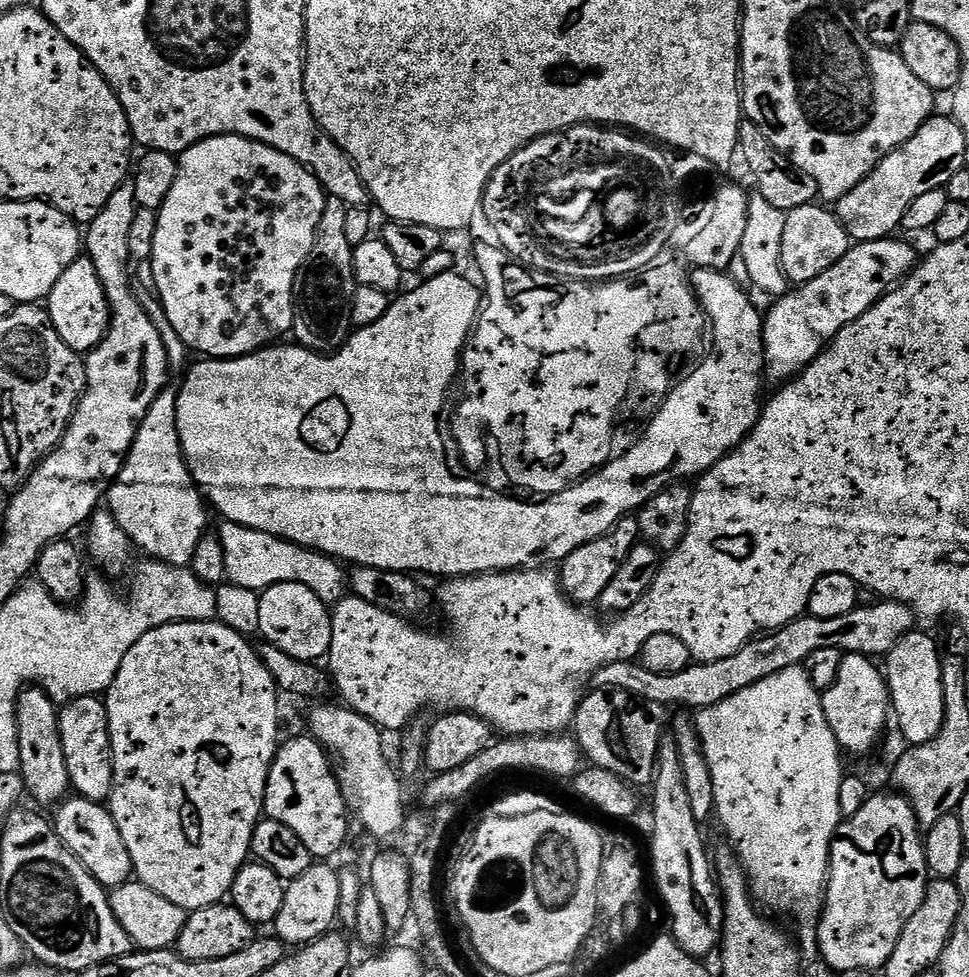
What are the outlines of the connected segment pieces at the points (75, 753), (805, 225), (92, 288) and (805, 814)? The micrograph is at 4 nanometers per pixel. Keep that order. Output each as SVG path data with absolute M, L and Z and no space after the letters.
M87 696L71 700L60 708L60 733L62 750L66 750L66 770L70 770L70 782L77 797L104 802L112 795L112 743L108 733L108 706L100 696Z
M819 203L798 206L798 210L787 213L782 233L781 268L789 285L799 286L818 278L834 266L849 250L850 237L835 211L828 212Z
M78 258L54 282L54 290L46 297L46 311L52 320L54 330L75 352L87 354L102 342L108 333L108 299L104 293L102 282L94 270L94 262L87 258Z
M795 664L790 666L786 670L778 670L778 674L770 674L770 678L762 678L762 682L754 682L754 686L746 686L746 690L738 690L738 694L730 694L730 698L726 698L722 702L718 702L714 706L709 708L699 709L695 713L694 723L696 725L696 733L700 735L700 746L704 750L704 757L706 762L710 766L710 778L714 782L714 802L716 803L716 811L714 813L715 819L718 821L720 819L720 824L724 827L724 832L728 835L728 840L732 845L730 845L731 851L734 853L737 860L740 861L741 868L744 869L745 876L748 877L748 887L752 894L752 899L761 909L769 908L772 912L777 912L780 916L789 916L796 924L801 924L804 929L800 932L800 940L798 936L798 947L805 957L817 955L817 939L816 939L816 927L817 921L820 919L820 913L824 908L824 894L825 894L825 884L828 881L828 856L831 854L831 842L835 836L835 830L837 826L841 824L842 817L840 815L840 807L838 806L838 790L842 786L846 775L846 769L840 765L840 756L842 757L842 749L840 743L834 738L834 730L830 730L830 722L826 722L826 714L824 713L824 702L821 693L816 691L816 688L810 682L808 677L808 671L801 665Z

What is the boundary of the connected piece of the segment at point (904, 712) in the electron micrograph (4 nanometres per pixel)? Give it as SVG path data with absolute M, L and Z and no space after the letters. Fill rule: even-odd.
M907 632L896 645L888 651L882 671L888 682L890 708L894 713L894 724L904 735L904 744L925 744L942 730L944 703L942 702L941 649L924 632Z

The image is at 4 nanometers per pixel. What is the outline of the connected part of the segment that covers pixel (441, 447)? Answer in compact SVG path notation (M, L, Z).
M453 270L438 278L424 280L413 292L397 295L389 303L386 314L382 314L374 326L356 328L348 341L331 354L312 352L295 342L276 342L250 356L237 356L234 360L204 358L199 361L201 364L189 370L184 385L179 385L176 394L180 446L184 450L184 461L192 471L192 481L206 497L207 503L213 509L216 507L232 523L229 525L268 532L313 552L331 553L337 561L349 560L352 566L361 564L409 574L429 572L439 578L483 576L486 572L519 572L526 568L556 566L571 552L578 550L578 546L594 542L594 538L606 534L615 526L617 520L624 516L628 500L624 500L624 504L616 504L616 508L612 508L612 500L604 500L604 504L600 504L600 496L596 496L596 492L584 492L586 476L576 476L576 480L568 480L564 488L552 488L552 492L528 488L528 484L520 484L520 480L508 472L504 444L500 444L500 436L496 436L488 424L480 424L480 428L476 428L476 436L468 436L468 428L460 428L460 408L464 408L464 404L468 404L468 396L472 396L472 392L468 392L468 371L463 368L468 360L462 353L480 315L482 292L458 273Z

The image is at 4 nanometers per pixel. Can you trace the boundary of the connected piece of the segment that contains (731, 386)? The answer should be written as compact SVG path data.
M692 268L688 272L688 284L692 287L692 293L695 294L696 300L700 303L701 308L704 309L704 314L707 323L710 325L710 340L712 336L712 353L709 354L708 360L712 364L708 364L705 368L696 368L684 381L677 383L673 387L672 391L668 393L667 397L660 401L658 407L655 409L656 417L652 420L652 425L647 425L646 428L646 440L640 440L642 442L642 448L640 452L634 456L636 464L640 464L642 460L648 460L650 466L644 470L644 474L648 472L657 472L660 476L667 476L676 482L688 482L693 478L699 478L717 464L723 456L728 455L733 448L736 448L745 436L752 431L752 427L760 420L760 414L762 411L761 401L756 401L760 396L760 376L762 380L762 373L764 372L764 321L762 319L762 312L752 305L752 300L747 296L745 289L740 287L731 279L727 271L717 270L715 268Z

